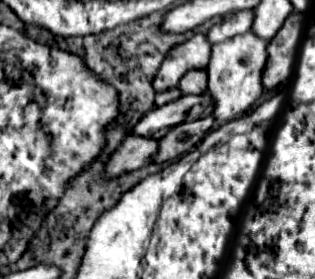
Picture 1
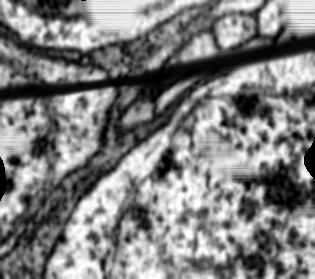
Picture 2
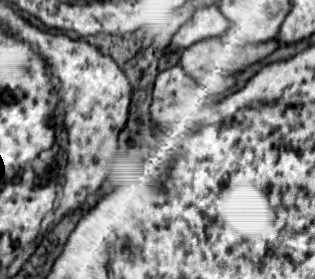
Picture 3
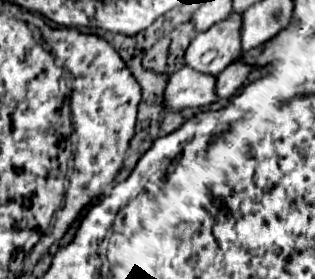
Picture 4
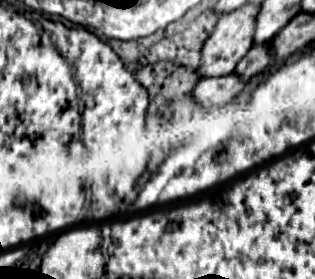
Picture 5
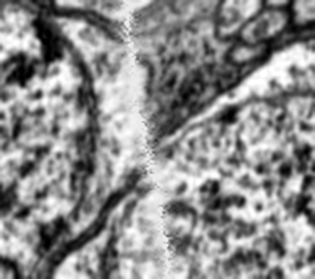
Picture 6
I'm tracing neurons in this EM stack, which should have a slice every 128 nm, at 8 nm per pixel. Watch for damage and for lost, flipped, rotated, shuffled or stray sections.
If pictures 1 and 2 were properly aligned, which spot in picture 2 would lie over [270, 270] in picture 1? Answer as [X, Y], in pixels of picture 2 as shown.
[293, 269]

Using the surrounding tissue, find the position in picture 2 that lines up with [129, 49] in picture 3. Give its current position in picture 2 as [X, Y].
[134, 59]

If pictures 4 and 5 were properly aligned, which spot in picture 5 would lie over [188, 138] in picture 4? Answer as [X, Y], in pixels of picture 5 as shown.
[203, 146]

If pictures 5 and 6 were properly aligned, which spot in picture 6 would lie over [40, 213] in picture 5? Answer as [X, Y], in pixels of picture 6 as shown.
[32, 208]

